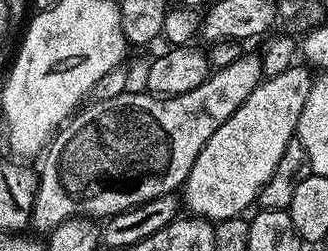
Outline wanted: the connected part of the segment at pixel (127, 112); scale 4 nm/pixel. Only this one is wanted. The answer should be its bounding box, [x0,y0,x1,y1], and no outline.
[33,52,263,231]

